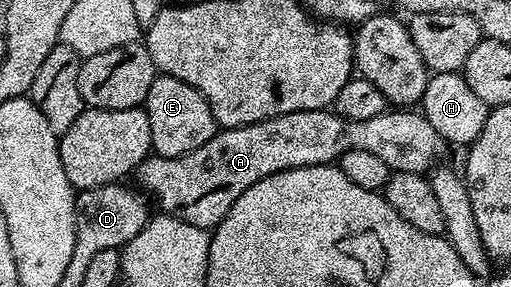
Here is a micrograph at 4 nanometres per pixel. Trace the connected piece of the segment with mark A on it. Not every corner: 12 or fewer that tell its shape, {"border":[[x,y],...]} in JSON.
{"border":[[415,108],[298,110],[148,156],[138,185],[211,232],[277,172],[373,152],[426,175],[443,138]]}

